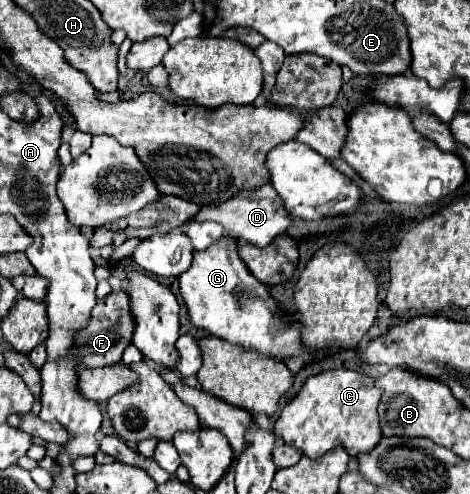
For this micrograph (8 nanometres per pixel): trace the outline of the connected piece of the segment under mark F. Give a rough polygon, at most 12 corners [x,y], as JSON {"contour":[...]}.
{"contour":[[124,291],[100,299],[74,335],[80,367],[122,359],[134,321]]}

